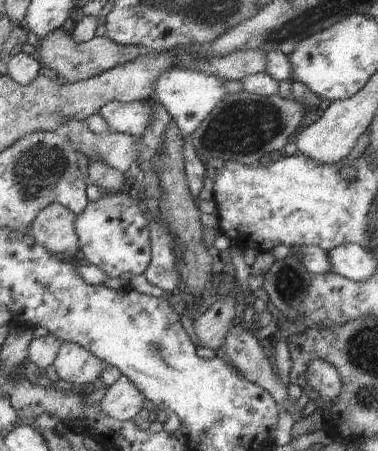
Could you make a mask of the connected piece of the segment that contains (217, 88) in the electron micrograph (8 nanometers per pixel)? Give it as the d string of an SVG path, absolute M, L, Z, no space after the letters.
M169 68L157 75L153 83L153 99L158 100L169 112L172 121L177 123L181 137L186 138L193 135L198 125L211 115L211 111L223 101L227 95L225 81L217 75L207 75L201 71L189 71L189 69Z

